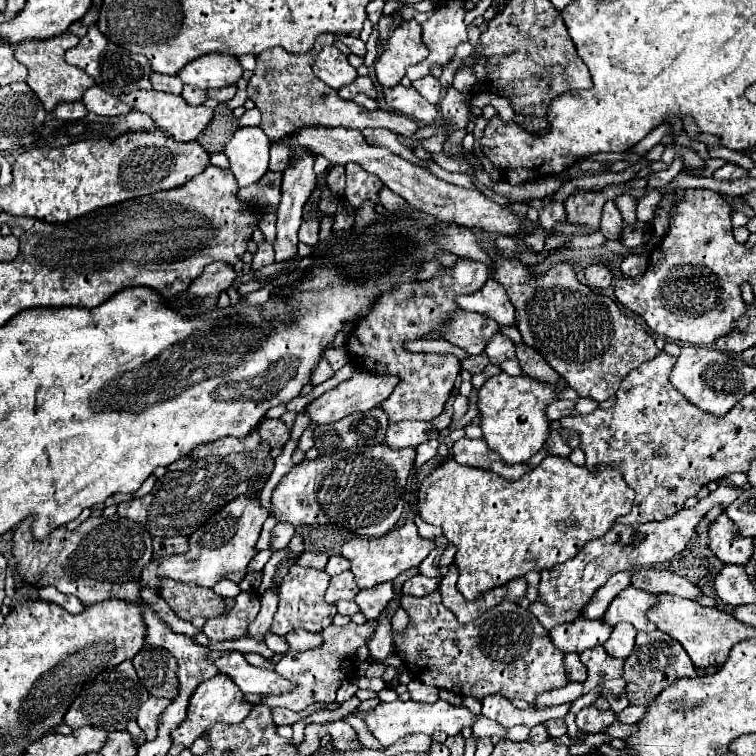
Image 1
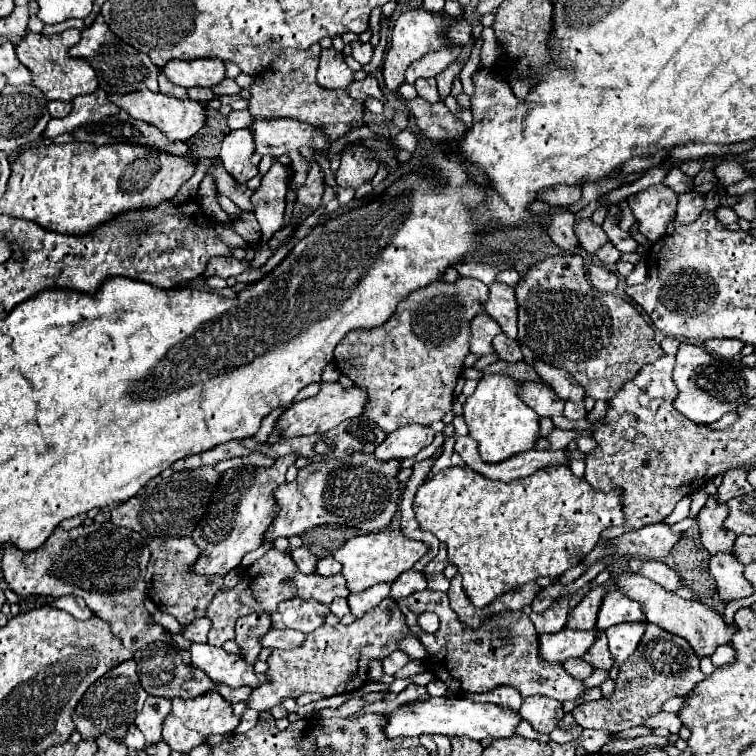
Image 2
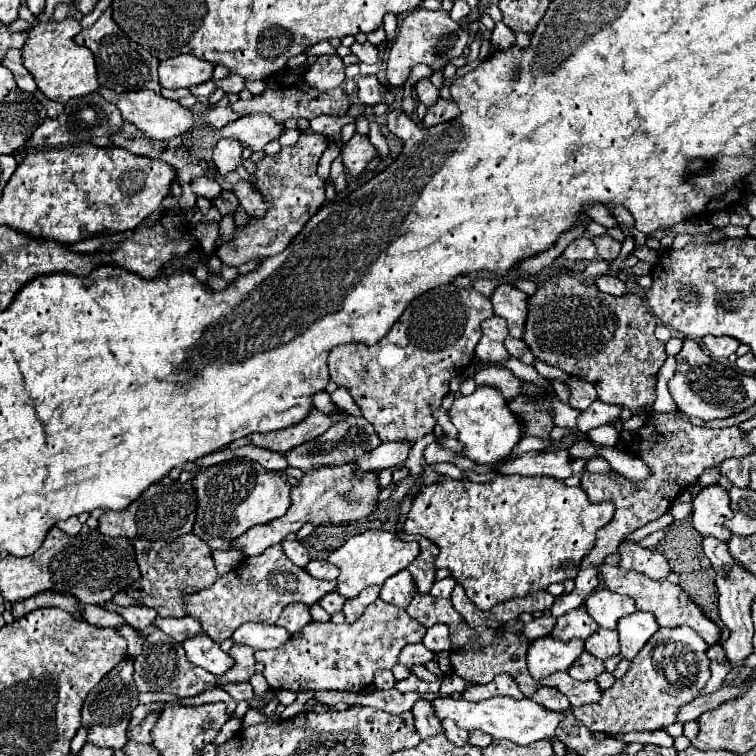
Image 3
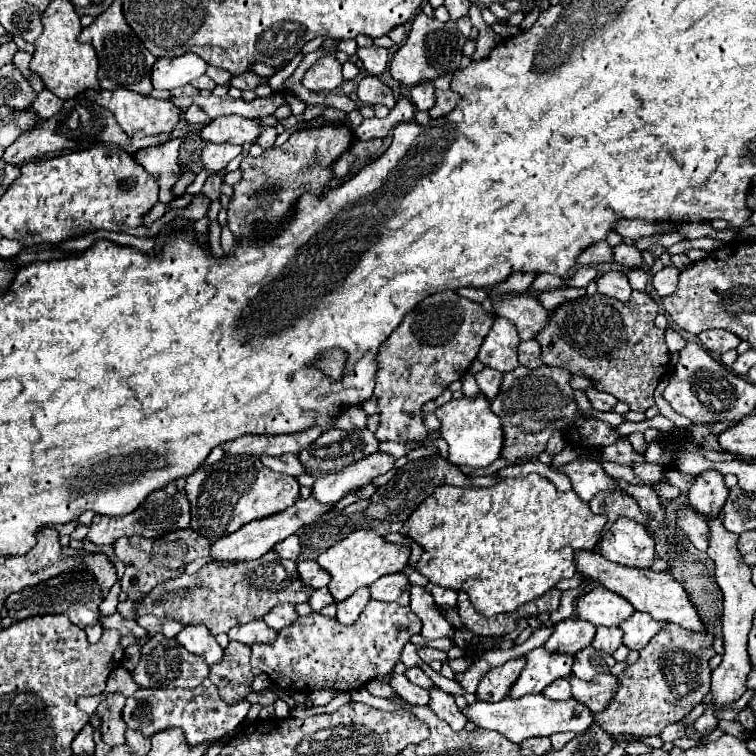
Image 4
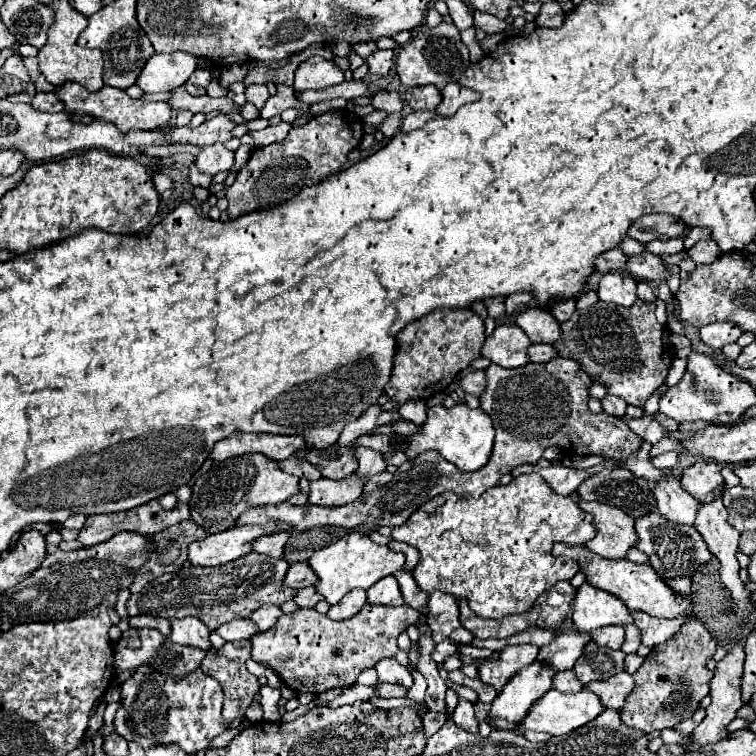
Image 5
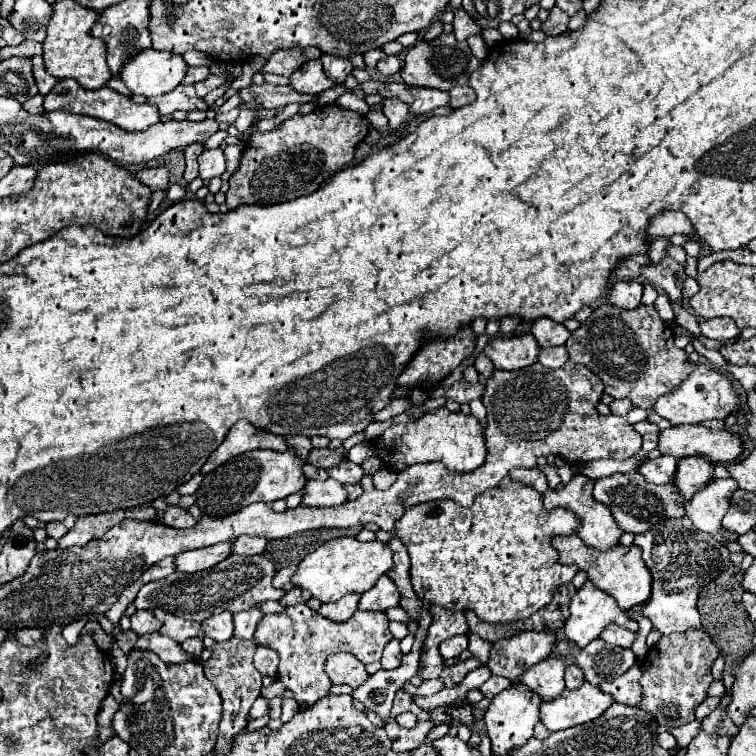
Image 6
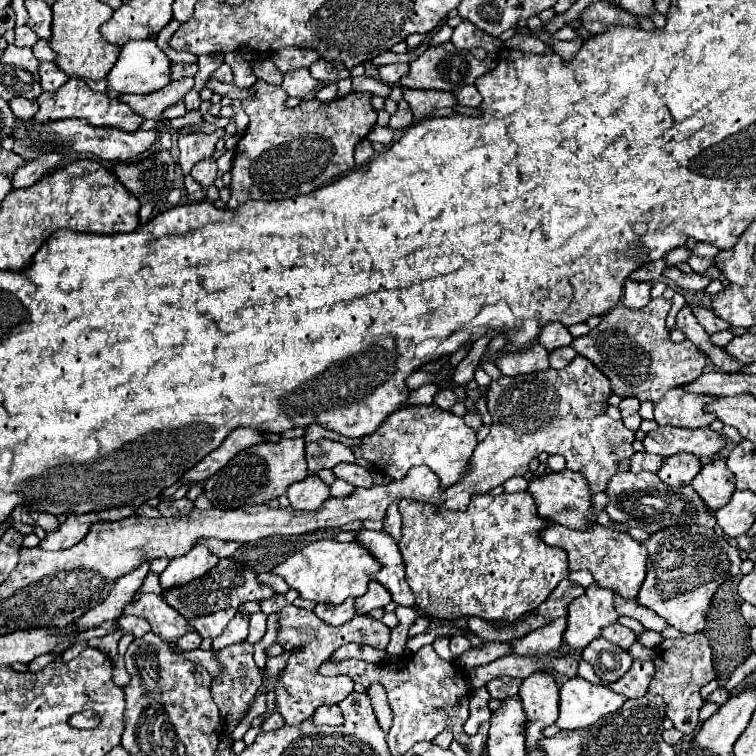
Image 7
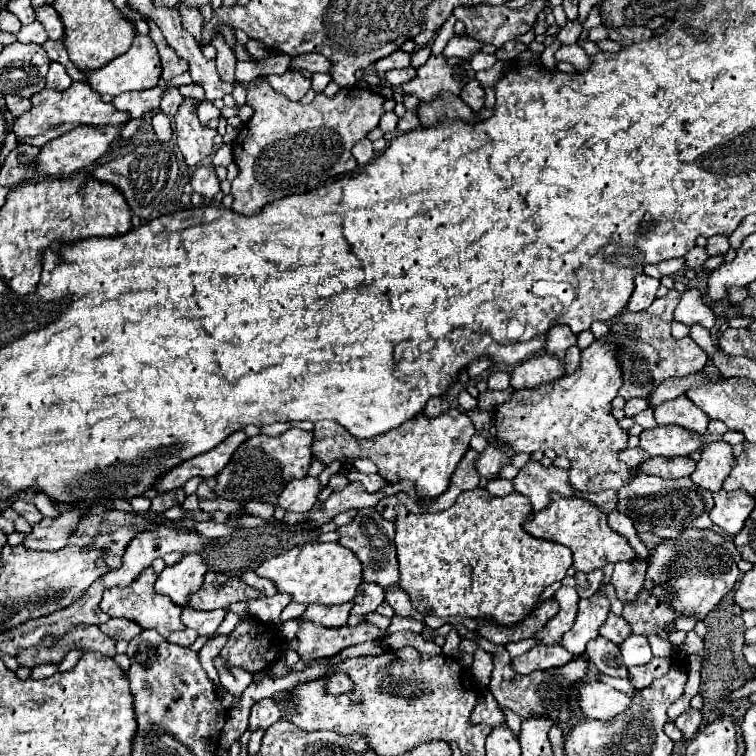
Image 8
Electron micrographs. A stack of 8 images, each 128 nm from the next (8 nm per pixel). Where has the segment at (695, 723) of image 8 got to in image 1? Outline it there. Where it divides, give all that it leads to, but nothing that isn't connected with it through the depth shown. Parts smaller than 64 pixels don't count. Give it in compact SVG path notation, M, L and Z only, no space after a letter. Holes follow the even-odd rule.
M660 630L638 632L636 646L632 654L624 660L624 672L622 672L622 678L626 680L626 696L630 704L636 704L636 706L652 704L658 698L658 694L664 692L664 688L668 688L670 684L674 684L684 676L694 678L696 668L680 642L676 642L674 638L666 636ZM594 704L592 706L586 706L582 708L578 714L576 714L576 724L580 730L588 732L588 734L594 734L594 732L602 732L606 730L610 724L618 722L618 714L614 710L598 710Z

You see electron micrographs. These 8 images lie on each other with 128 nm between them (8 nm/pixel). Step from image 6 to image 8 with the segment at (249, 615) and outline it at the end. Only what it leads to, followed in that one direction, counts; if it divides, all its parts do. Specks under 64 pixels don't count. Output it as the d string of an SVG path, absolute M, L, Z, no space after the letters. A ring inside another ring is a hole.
M216 636L216 638L208 640L208 642L202 646L202 650L198 652L200 662L202 662L202 668L206 670L208 678L210 678L214 684L218 684L218 672L216 672L216 668L214 668L214 658L218 656L218 652L220 652L222 646L226 644L226 640L228 640L226 636Z

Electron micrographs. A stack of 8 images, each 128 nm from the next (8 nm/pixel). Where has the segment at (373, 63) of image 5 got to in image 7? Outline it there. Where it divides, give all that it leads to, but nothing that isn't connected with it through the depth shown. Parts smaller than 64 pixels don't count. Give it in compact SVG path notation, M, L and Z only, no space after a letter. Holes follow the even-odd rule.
M390 64L390 66L380 66L378 72L380 72L380 78L382 78L386 84L394 86L394 84L398 84L398 80L400 80L402 76L406 76L406 72L408 72L408 64Z

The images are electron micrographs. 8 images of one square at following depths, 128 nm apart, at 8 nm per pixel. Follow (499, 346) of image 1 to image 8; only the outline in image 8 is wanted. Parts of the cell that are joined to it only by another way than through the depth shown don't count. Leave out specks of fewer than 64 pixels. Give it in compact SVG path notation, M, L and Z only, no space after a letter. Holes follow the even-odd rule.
M572 346L572 348L566 350L566 360L564 360L566 374L570 374L570 372L574 372L574 370L578 368L578 364L580 364L580 354L582 354L582 350L580 350L578 346Z

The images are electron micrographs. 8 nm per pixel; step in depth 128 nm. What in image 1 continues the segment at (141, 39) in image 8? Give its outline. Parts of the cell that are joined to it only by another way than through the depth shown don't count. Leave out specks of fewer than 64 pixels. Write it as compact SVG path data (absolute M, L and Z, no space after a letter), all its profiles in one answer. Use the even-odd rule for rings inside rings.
M206 54L196 58L194 62L186 64L178 78L196 88L222 88L236 84L242 76L242 66L230 54Z

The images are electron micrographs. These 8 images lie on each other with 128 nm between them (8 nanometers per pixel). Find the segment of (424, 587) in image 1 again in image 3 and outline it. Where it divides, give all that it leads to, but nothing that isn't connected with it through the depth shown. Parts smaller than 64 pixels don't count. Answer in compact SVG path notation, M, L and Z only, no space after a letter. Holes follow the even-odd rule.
M408 570L398 572L398 576L390 576L390 580L386 580L386 584L382 584L380 588L380 598L398 608L406 608L414 598L414 594L416 594L416 586Z

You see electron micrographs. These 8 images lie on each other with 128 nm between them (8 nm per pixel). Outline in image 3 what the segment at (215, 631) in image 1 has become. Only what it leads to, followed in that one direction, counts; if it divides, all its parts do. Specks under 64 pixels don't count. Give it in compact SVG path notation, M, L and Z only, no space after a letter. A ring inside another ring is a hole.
M184 616L184 618L156 618L152 622L154 628L160 628L162 632L166 632L168 636L172 636L176 642L184 642L186 638L198 634L202 628L198 624L196 618L190 618L190 616Z

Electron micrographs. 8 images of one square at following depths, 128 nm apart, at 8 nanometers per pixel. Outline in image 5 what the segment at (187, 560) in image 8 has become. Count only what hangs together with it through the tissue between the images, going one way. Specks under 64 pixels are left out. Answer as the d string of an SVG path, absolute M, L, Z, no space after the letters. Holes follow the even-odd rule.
M266 524L266 526L244 526L230 528L226 532L210 534L202 542L192 542L188 546L188 562L192 566L220 566L236 560L252 550L252 542L258 536L284 530L286 524Z

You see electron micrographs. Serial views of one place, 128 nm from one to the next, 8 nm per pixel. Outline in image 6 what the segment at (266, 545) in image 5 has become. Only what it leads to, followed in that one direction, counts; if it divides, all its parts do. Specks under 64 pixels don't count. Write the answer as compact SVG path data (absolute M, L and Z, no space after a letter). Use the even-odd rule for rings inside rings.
M238 536L234 542L232 542L232 552L234 554L246 554L246 556L252 556L252 554L260 554L268 544L268 538L258 538L258 536Z

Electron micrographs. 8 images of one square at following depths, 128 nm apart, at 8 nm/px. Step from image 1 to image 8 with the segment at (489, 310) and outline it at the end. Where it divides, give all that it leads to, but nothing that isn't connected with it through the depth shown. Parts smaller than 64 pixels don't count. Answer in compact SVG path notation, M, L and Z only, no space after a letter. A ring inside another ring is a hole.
M554 326L548 332L548 344L546 344L546 352L554 354L560 362L564 362L564 352L566 348L576 344L576 334L568 328L568 326Z

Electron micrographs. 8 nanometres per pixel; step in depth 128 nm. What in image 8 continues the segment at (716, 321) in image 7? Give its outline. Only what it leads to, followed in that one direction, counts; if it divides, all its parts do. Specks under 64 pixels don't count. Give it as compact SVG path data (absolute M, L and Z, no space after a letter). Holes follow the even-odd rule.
M686 288L680 304L674 310L674 320L686 326L700 324L704 328L712 328L716 322L716 316L708 308L708 304L702 300L702 294L698 288Z

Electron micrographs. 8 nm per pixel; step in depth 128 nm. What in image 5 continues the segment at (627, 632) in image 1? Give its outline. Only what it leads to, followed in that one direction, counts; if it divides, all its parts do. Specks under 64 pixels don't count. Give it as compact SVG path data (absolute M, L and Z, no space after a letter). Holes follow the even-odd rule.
M632 612L632 618L634 618L634 624L642 630L642 644L646 644L650 648L666 642L688 620L686 616L678 616L672 620L656 618L656 616L650 616L646 612Z

